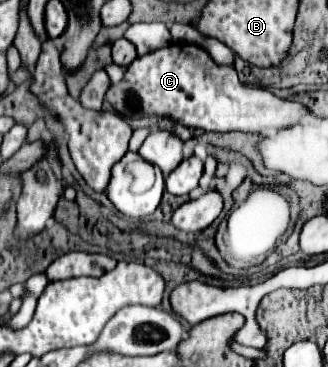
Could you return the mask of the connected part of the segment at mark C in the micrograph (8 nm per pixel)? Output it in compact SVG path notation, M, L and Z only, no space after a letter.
M169 44L165 48L159 48L151 54L145 54L141 58L135 58L129 64L129 70L125 78L119 84L111 84L107 92L107 102L115 108L117 114L123 118L143 118L143 116L157 116L157 118L173 118L181 122L187 128L203 128L205 132L229 132L229 130L241 130L241 132L269 132L269 130L283 130L287 126L299 124L305 120L311 112L301 106L299 102L289 102L283 98L277 98L267 88L255 88L239 82L237 72L231 66L219 66L211 60L211 56L195 46L195 44Z

